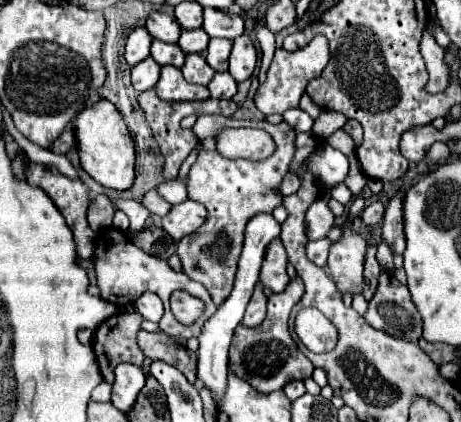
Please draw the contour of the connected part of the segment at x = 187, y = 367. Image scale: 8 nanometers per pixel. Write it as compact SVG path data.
M141 330L137 334L137 344L143 350L143 354L151 360L165 360L169 364L173 364L177 370L181 370L185 374L185 378L195 384L197 376L195 376L195 354L187 352L185 356L185 346L179 344L177 340L173 340L171 336L157 332L145 332Z

